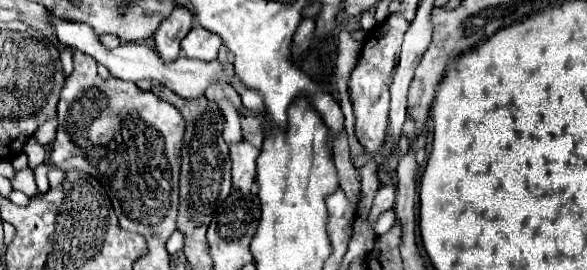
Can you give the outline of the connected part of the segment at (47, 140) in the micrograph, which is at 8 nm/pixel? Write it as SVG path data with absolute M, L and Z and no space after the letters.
M56 117L48 119L38 131L36 131L36 139L40 145L50 145L54 141L54 135L56 135Z

